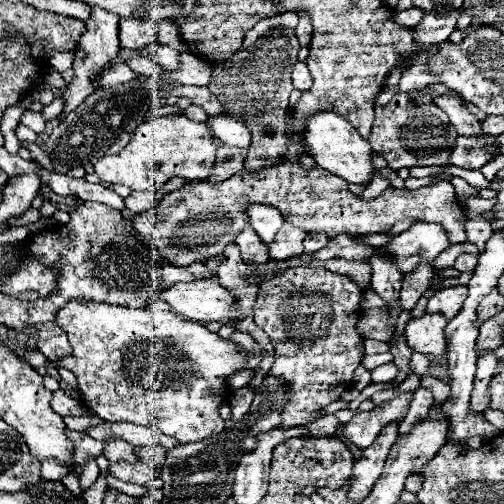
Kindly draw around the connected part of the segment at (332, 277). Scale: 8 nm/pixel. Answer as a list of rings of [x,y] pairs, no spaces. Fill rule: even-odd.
[[[310,266],[290,268],[282,276],[260,284],[260,292],[254,304],[254,322],[272,338],[276,346],[276,362],[270,370],[270,376],[286,380],[292,388],[290,402],[282,412],[282,428],[292,428],[302,424],[304,420],[317,418],[316,413],[320,413],[321,409],[332,400],[338,400],[340,394],[346,392],[346,388],[352,384],[354,370],[360,366],[364,356],[364,344],[362,344],[364,340],[356,332],[360,298],[362,290],[356,282],[352,282],[348,276],[332,274],[326,268],[310,268]]]

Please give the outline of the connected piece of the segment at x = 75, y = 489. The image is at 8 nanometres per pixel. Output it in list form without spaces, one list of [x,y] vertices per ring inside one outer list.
[[[73,473],[66,475],[60,481],[73,495],[80,496],[83,493],[80,481]]]

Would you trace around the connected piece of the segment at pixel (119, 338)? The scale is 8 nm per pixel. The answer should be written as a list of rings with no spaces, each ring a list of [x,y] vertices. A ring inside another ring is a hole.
[[[68,302],[56,314],[56,322],[68,334],[74,350],[74,356],[60,360],[60,366],[76,374],[82,402],[102,420],[152,426],[180,444],[198,442],[224,430],[224,420],[218,410],[226,400],[228,378],[246,366],[246,350],[232,340],[220,338],[202,324],[182,320],[174,312],[152,308],[134,310],[110,304],[84,306],[80,302]]]

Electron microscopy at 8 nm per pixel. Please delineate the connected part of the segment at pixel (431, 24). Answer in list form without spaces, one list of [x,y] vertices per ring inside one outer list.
[[[464,8],[460,10],[450,10],[448,14],[424,14],[420,24],[412,28],[416,34],[416,42],[420,44],[438,44],[448,40],[450,32],[456,28],[456,20],[462,14]]]

